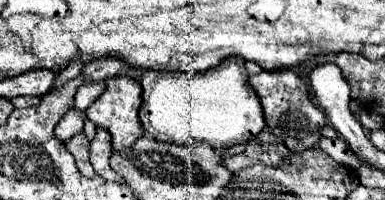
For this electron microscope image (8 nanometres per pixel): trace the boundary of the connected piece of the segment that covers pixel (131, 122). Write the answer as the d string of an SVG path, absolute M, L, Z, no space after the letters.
M119 74L113 78L107 78L103 94L85 110L87 118L95 122L99 128L107 128L113 136L113 150L121 152L129 148L137 138L143 136L143 128L139 122L139 106L141 106L141 84L135 78L129 78L127 74Z

